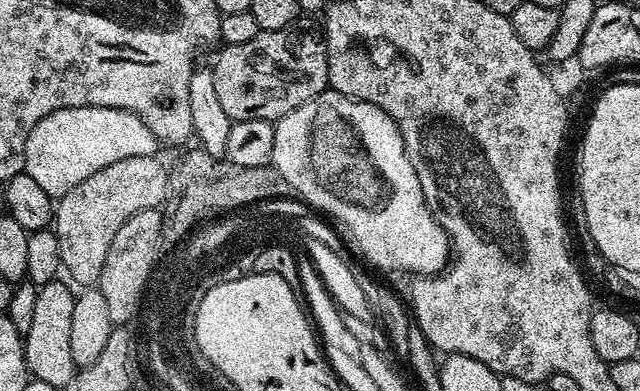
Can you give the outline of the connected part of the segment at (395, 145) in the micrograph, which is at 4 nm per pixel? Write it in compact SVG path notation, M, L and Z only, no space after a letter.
M328 90L289 110L289 114L274 121L274 126L271 164L279 171L281 180L297 190L301 201L315 212L332 216L349 240L351 235L350 243L357 252L359 247L358 255L372 269L433 276L447 267L453 255L447 231L437 223L425 202L421 182L417 182L417 170L413 170L413 162L407 157L403 136L385 110Z

